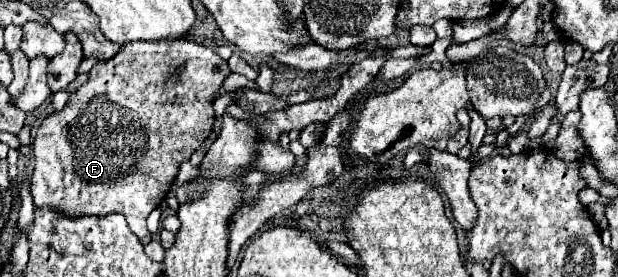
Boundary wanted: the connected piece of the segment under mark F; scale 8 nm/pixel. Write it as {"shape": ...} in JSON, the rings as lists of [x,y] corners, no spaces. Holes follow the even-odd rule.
{"shape":[[[182,37],[182,39],[176,39],[176,41],[156,41],[156,43],[126,43],[122,45],[122,49],[108,61],[104,63],[96,63],[96,67],[92,67],[90,71],[90,77],[88,81],[76,91],[70,95],[66,107],[58,113],[52,113],[48,115],[42,125],[38,127],[36,131],[36,137],[34,137],[34,143],[32,143],[32,153],[34,153],[34,169],[32,169],[32,177],[30,177],[30,193],[32,193],[32,199],[34,199],[34,205],[36,207],[44,207],[44,205],[50,205],[58,211],[66,211],[68,215],[94,215],[94,217],[106,217],[106,215],[112,215],[112,213],[122,213],[128,221],[128,227],[130,231],[140,239],[142,245],[146,245],[152,235],[150,231],[146,229],[146,217],[150,215],[152,209],[156,209],[166,193],[170,191],[176,175],[178,175],[178,169],[180,169],[180,163],[182,161],[188,161],[190,155],[208,139],[208,135],[212,133],[212,127],[214,127],[214,109],[212,109],[212,103],[224,95],[226,91],[222,89],[224,85],[224,79],[230,75],[230,67],[224,59],[220,59],[210,47],[202,45],[202,43],[196,43],[192,37]],[[176,67],[180,67],[180,75],[174,77],[172,71],[176,71]]]}

